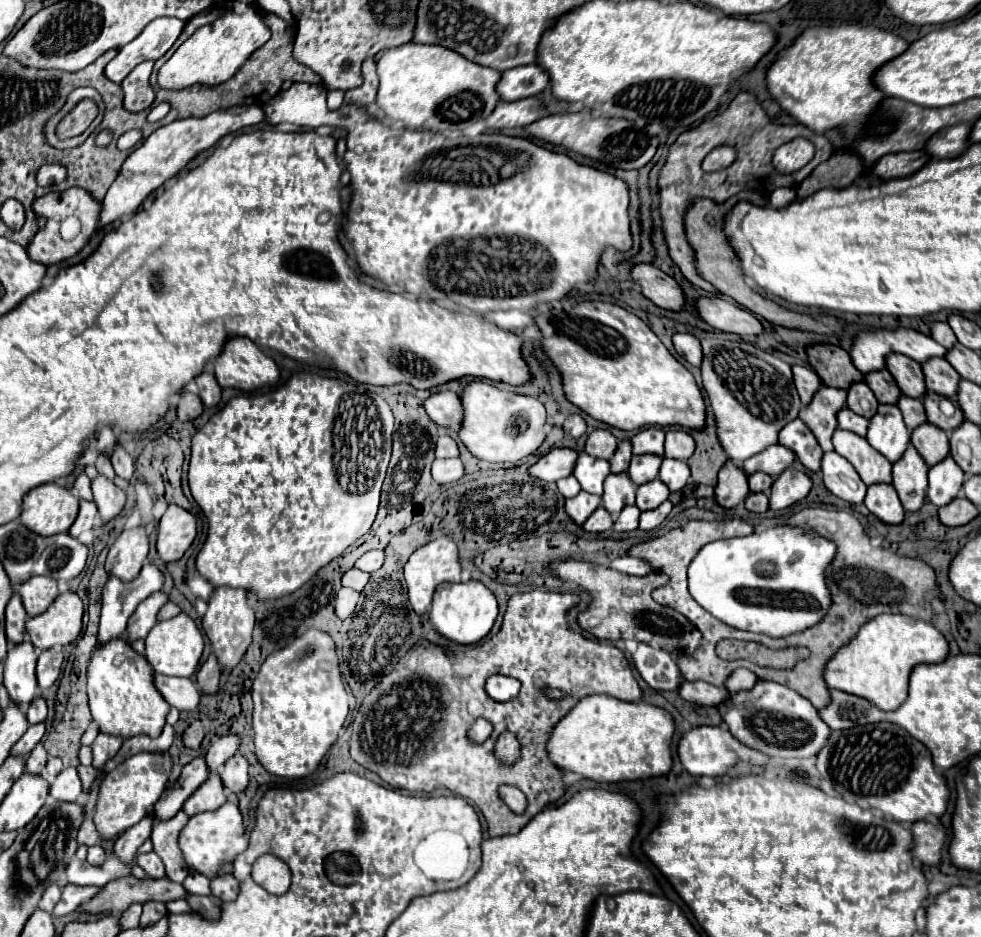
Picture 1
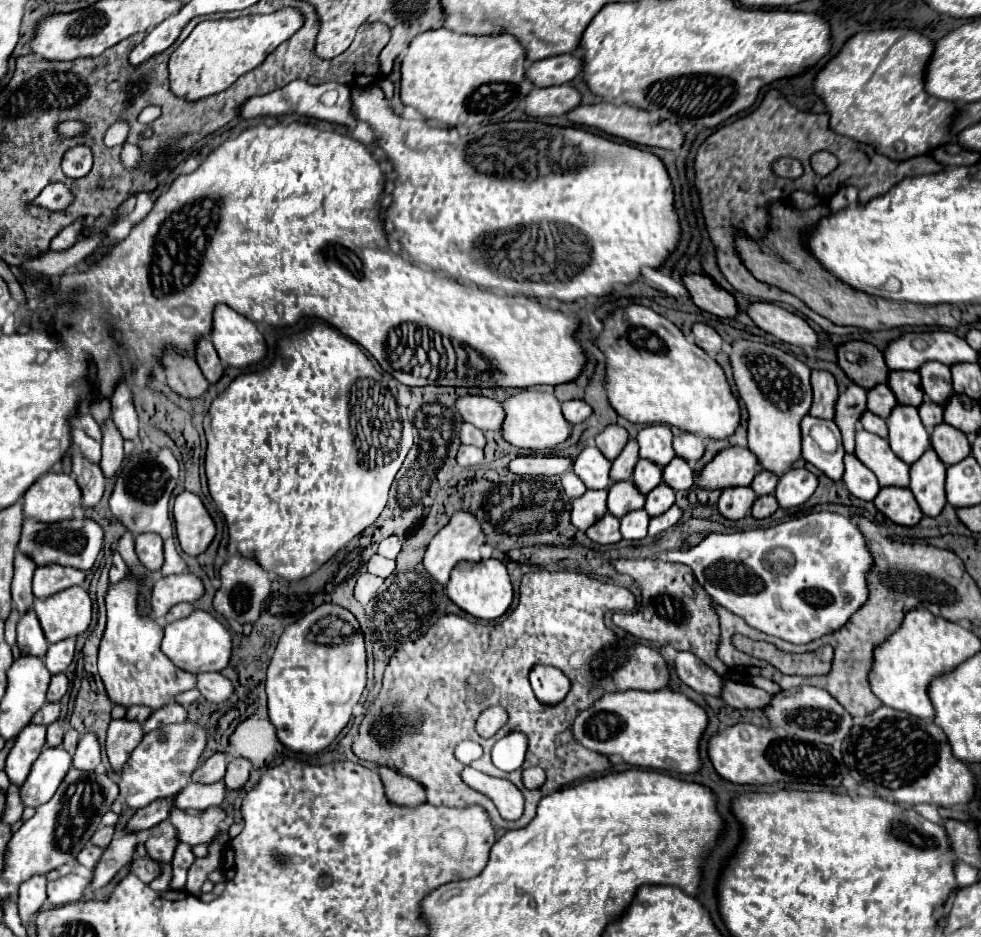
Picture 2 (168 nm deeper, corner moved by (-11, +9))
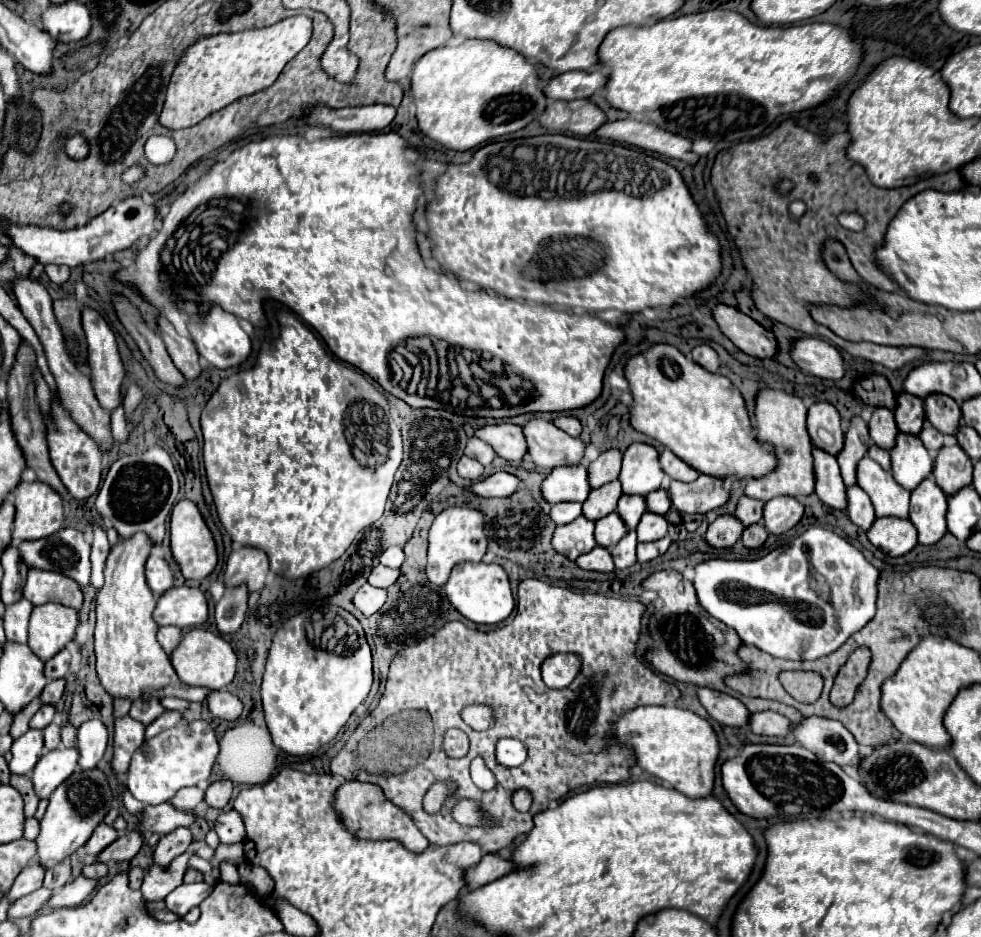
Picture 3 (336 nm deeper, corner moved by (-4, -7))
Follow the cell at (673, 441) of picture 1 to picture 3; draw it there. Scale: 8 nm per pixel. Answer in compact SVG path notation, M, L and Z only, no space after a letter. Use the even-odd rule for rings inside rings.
M665 450L659 458L663 472L671 478L671 480L679 480L679 482L693 482L701 472L691 468L687 462L683 462L679 456L675 456L671 450Z

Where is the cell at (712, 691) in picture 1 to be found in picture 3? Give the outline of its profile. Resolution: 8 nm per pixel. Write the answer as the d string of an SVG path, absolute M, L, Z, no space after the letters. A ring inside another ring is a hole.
M755 712L749 716L749 730L767 736L789 736L791 722L777 712Z

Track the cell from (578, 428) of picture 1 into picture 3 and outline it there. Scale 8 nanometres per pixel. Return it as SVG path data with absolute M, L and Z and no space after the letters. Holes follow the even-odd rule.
M559 416L559 418L555 418L553 420L553 424L557 426L557 428L561 428L561 430L565 430L565 432L575 432L575 434L579 434L579 430L581 430L581 424L579 424L579 420L575 420L573 416Z

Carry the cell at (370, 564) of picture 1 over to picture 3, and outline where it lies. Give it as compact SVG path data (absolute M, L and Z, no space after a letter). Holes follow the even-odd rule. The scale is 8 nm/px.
M391 546L387 548L383 554L381 554L381 564L383 566L389 566L389 568L399 568L403 564L405 556L403 556L403 550L397 548L397 546Z

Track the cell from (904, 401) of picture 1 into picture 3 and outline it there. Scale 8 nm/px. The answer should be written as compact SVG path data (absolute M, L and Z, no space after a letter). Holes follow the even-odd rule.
M927 420L923 424L923 430L919 432L919 438L921 438L921 442L925 444L925 448L929 450L931 456L935 456L937 450L943 446L943 434L939 430L935 430Z

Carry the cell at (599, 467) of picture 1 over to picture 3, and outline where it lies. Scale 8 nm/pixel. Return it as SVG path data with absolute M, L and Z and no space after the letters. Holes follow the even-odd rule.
M585 464L559 466L549 472L543 486L543 498L551 504L555 502L585 502L591 486L589 472Z

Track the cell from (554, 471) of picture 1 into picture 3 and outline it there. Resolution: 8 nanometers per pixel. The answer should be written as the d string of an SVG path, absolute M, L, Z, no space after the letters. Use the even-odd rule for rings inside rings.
M495 472L489 478L485 478L483 482L477 482L469 488L471 488L471 492L475 492L477 496L483 496L483 498L493 498L493 496L503 498L503 496L511 496L521 486L523 486L523 482L515 474Z

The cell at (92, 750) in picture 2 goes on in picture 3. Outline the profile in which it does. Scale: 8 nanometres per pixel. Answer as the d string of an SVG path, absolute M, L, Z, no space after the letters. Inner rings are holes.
M87 720L77 730L77 750L79 750L79 768L91 770L103 758L107 746L107 728L101 720Z

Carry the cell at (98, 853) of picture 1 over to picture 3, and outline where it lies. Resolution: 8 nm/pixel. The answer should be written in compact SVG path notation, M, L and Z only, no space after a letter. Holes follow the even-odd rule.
M99 824L99 828L95 828L91 840L83 846L87 850L87 854L97 856L99 852L103 852L119 834L115 832L115 828L111 828L109 824Z

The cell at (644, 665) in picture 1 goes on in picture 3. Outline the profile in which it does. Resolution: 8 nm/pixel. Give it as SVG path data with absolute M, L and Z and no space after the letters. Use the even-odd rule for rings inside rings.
M697 688L697 698L703 704L703 708L709 712L709 716L715 718L719 724L747 726L749 710L737 698L711 688Z

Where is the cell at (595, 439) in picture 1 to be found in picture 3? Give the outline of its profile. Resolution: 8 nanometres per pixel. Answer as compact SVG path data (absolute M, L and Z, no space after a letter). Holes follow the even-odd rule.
M617 448L605 450L599 454L597 460L589 462L589 480L593 488L599 488L619 476L621 468L621 452Z

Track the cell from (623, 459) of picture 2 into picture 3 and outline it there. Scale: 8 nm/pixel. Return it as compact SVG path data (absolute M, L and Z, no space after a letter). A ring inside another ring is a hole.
M619 478L603 484L601 488L591 490L591 496L583 502L583 516L591 518L591 520L599 520L611 512L615 512L615 504L621 496L621 484Z

